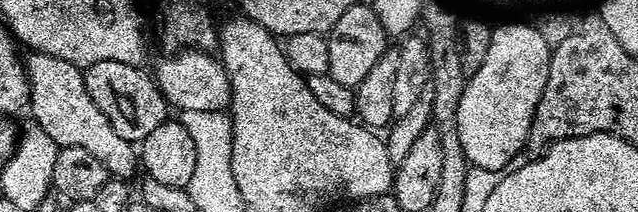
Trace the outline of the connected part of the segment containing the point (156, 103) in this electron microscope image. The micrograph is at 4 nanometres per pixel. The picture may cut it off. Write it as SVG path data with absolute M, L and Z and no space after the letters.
M105 59L101 63L93 63L83 69L85 91L97 107L101 107L101 115L113 123L113 131L121 135L121 139L132 143L141 143L145 135L156 127L161 127L163 121L168 120L169 106L163 98L163 92L155 84L155 78L146 68L117 63L113 59Z

